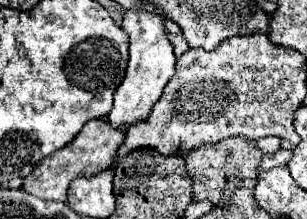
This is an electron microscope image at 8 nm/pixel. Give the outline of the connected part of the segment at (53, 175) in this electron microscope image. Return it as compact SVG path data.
M105 116L91 120L75 136L75 140L71 144L61 148L61 152L55 152L53 156L41 160L37 170L33 170L33 176L27 176L23 180L21 190L31 192L33 196L37 196L41 200L65 202L71 180L75 180L77 176L89 176L89 174L109 168L109 164L113 162L113 156L117 156L117 148L121 146L123 138L125 138L125 132L113 132L113 128L109 128L109 120L105 120Z

